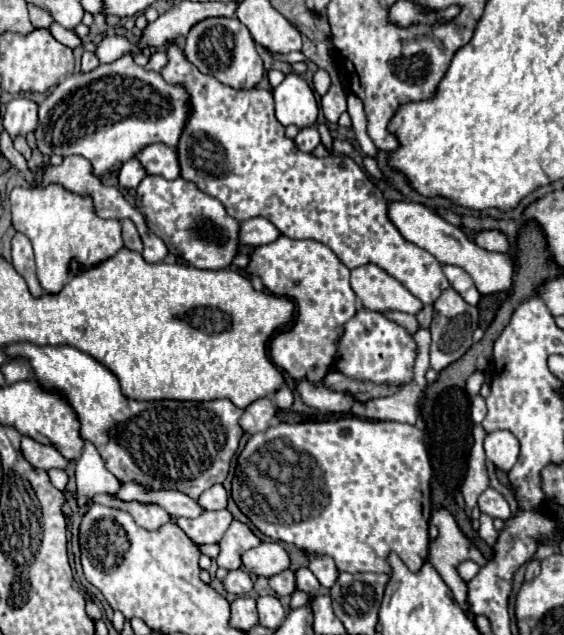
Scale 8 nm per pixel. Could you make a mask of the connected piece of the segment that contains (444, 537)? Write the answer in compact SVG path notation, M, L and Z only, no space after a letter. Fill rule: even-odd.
M434 510L432 512L432 518L430 522L438 528L438 536L430 542L430 554L428 554L428 562L438 570L438 574L442 576L442 580L450 586L452 594L454 594L454 600L462 606L462 610L466 612L464 608L464 596L466 596L466 582L460 578L458 574L458 564L464 562L464 560L474 560L480 567L484 565L484 556L480 554L480 550L474 546L474 542L458 528L458 524L454 522L452 514L448 510Z

